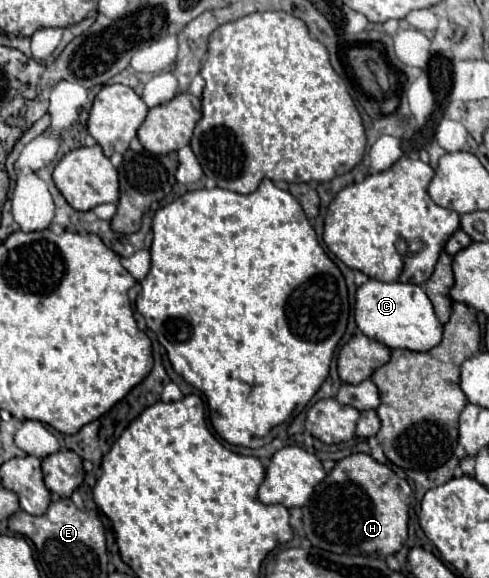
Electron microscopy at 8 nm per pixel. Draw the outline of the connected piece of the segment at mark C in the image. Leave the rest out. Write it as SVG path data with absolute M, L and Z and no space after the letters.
M368 280L356 292L356 310L354 318L358 328L388 348L406 348L414 352L426 352L440 344L442 324L434 314L434 306L426 292L416 284L404 282L380 282Z

